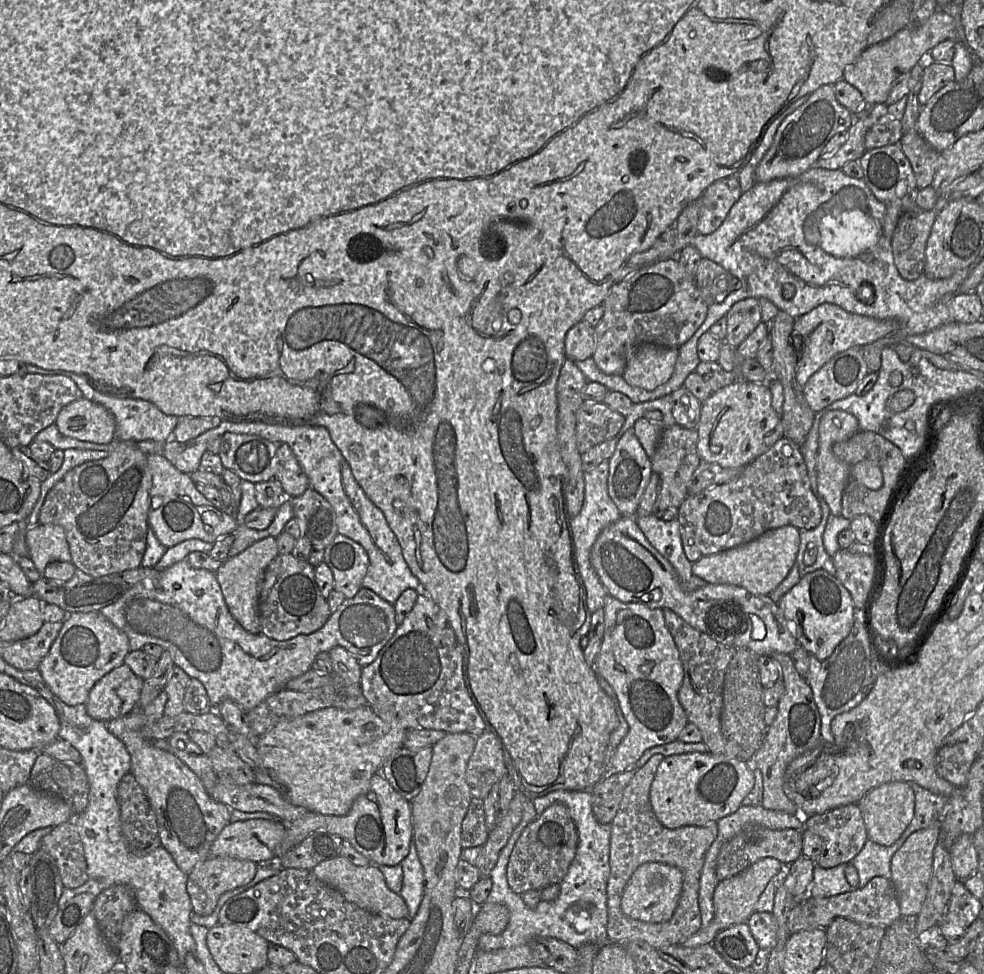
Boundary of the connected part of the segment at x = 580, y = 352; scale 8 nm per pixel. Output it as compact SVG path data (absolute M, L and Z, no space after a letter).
M584 320L571 327L564 339L565 357L582 361L592 357L595 351L594 328Z

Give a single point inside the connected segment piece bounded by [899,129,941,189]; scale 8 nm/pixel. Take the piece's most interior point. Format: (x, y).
(924, 159)

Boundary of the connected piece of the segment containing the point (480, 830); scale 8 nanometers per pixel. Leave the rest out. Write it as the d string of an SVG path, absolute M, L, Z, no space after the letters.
M472 797L467 813L462 822L462 848L484 845L489 830L485 820L484 800Z

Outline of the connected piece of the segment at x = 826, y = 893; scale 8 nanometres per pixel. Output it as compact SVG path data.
M841 864L832 868L822 868L815 865L813 870L813 880L808 886L812 897L827 898L836 896L853 890L845 877L846 864Z

